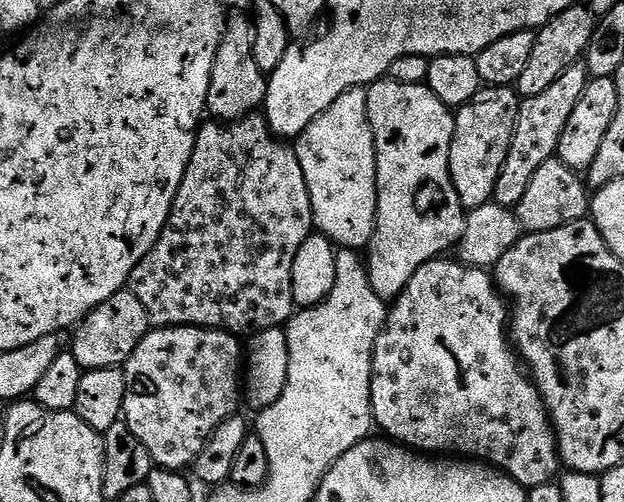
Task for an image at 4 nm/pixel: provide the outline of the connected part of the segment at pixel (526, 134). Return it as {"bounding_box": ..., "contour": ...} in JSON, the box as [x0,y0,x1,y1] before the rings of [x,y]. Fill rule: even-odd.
{"bounding_box":[492,65,586,209],"contour":[[[574,65],[566,69],[554,83],[547,85],[543,93],[530,99],[521,99],[515,133],[511,137],[511,149],[507,153],[507,161],[503,161],[499,181],[495,181],[492,202],[501,207],[515,209],[519,201],[523,201],[523,193],[527,193],[527,185],[531,185],[535,169],[556,156],[559,137],[563,135],[563,125],[567,125],[567,117],[571,117],[571,109],[575,109],[575,101],[579,101],[586,82],[586,68]]]}

